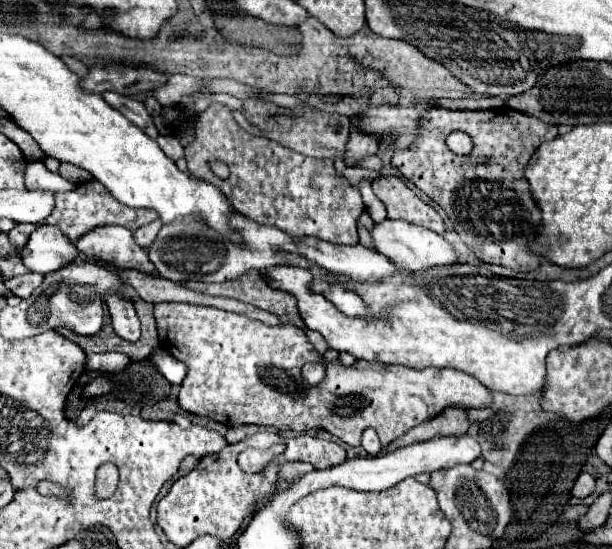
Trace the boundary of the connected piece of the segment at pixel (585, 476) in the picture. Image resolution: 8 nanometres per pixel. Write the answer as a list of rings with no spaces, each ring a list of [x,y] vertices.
[[[581,472],[573,490],[571,490],[571,494],[575,498],[587,498],[593,492],[593,488],[595,488],[595,476],[591,476],[589,472]]]

